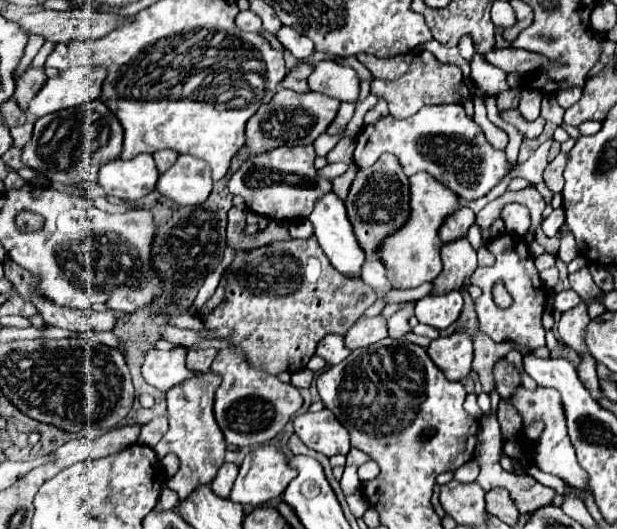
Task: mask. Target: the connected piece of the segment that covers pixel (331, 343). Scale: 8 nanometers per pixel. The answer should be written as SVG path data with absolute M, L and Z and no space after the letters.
M330 333L330 335L320 339L320 343L316 347L316 355L326 359L328 365L338 365L338 363L342 363L350 355L350 351L344 347L342 335Z

